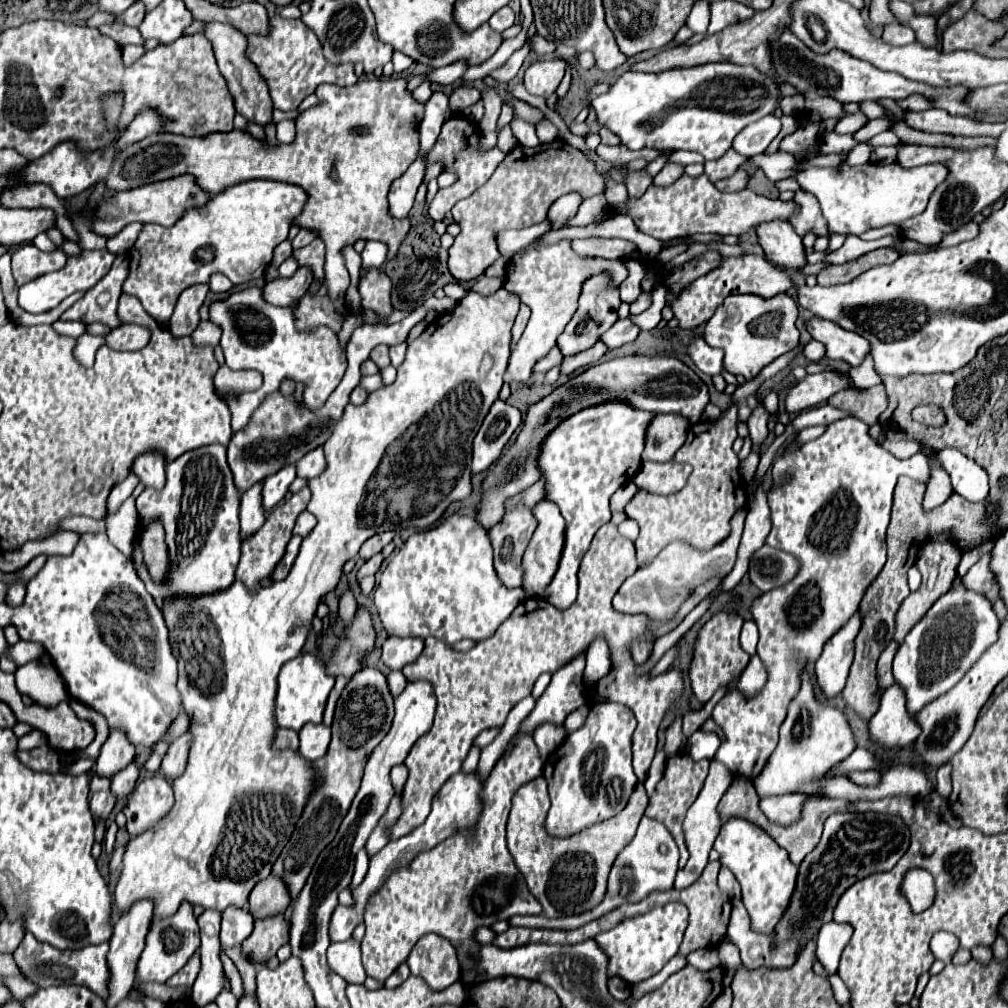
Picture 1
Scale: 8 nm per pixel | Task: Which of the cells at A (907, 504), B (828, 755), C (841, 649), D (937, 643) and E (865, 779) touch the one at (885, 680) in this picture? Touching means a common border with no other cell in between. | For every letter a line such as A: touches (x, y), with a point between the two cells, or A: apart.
A: touches (876, 665)
B: apart
C: apart
D: touches (891, 664)
E: apart

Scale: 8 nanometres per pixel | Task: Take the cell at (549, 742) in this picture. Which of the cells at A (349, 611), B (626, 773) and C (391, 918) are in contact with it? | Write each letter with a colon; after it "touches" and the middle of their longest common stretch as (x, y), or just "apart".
A: apart
B: touches (557, 747)
C: touches (537, 747)

